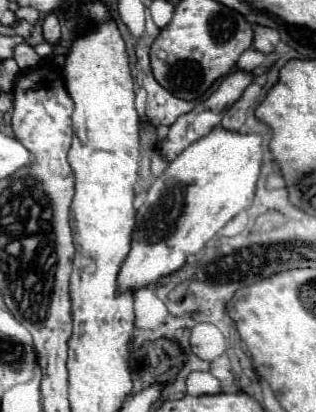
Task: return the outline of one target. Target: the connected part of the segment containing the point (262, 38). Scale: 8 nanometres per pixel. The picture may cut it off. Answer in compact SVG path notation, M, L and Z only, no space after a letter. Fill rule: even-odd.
M254 25L254 49L262 53L272 53L280 41L280 33L276 29Z

